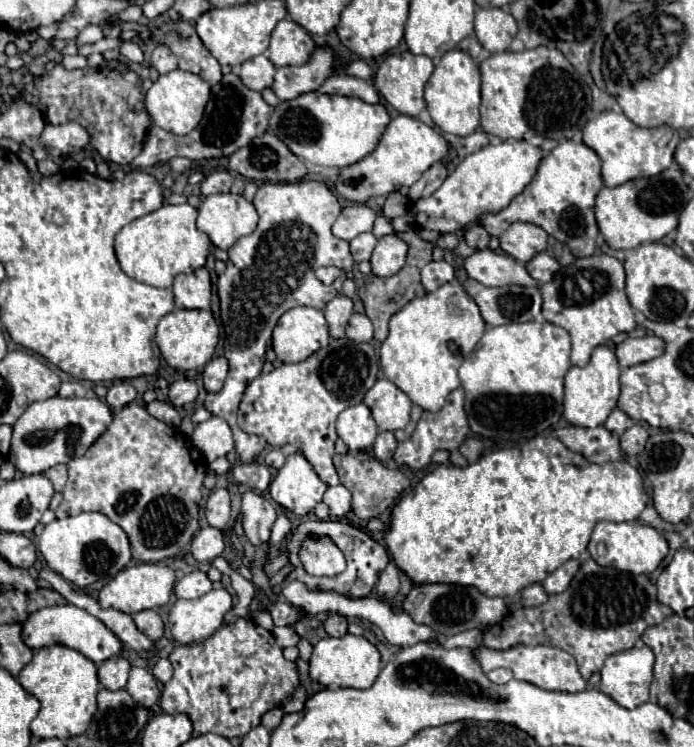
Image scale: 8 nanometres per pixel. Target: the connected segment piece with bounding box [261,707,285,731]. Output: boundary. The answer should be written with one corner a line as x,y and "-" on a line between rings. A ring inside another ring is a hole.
279,707
279,709
271,709
271,711
267,711
265,715
263,715
263,721
261,721
261,725
263,727
267,727
269,731
273,731
279,723
281,723
281,719
283,719
283,709

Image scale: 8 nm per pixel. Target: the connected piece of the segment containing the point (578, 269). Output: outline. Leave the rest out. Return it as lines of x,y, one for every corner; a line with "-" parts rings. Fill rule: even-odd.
579,257
571,265
561,267
549,283
539,287
539,291
543,297
543,317
553,325
563,327
571,335
573,365
587,365
591,351
597,345
603,345
617,333
631,333
637,327
633,307
625,295
623,263
615,257

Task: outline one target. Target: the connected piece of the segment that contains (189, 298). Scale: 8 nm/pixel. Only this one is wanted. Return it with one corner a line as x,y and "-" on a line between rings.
205,267
193,273
181,273
173,281
175,305
179,309
209,309
211,303
211,281

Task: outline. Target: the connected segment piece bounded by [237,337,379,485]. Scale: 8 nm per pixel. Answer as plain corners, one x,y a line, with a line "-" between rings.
347,337
331,339
325,349
319,349
309,359
293,365
281,365
267,375
261,373
259,377
255,377
243,393
239,413
237,413
237,425
245,433
263,437
273,447
283,447
287,443
297,445
301,453
307,457
307,461
313,465
315,473
327,485
339,485
339,477
331,461
335,455
335,439
337,439
335,419
343,409
351,405
359,405
363,401
367,389
371,389
371,385
377,381
377,371
379,371
377,357
371,343
355,343

